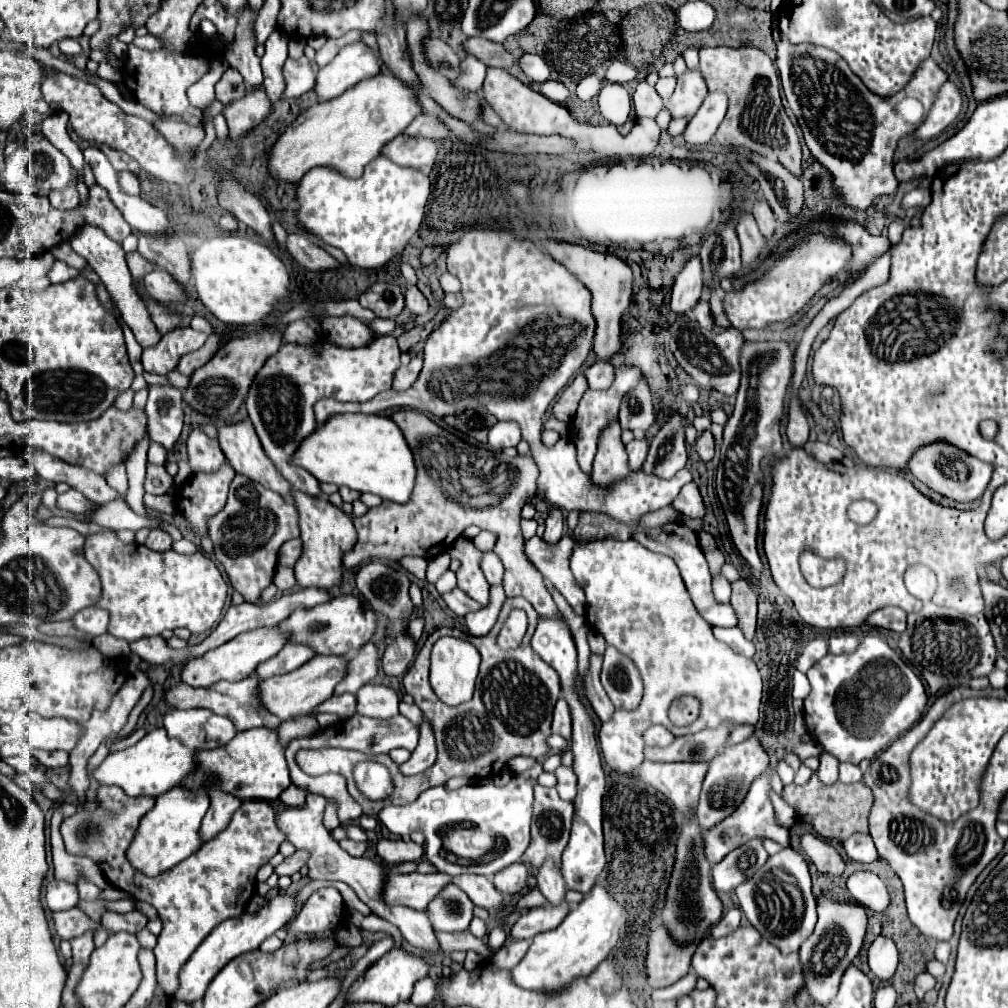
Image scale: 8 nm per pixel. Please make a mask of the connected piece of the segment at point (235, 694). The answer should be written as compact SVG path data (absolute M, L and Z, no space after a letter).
M250 675L250 677L246 677L244 681L238 681L238 683L218 681L210 687L206 687L206 689L204 687L194 689L194 687L188 687L186 683L180 683L166 693L166 701L168 701L168 705L178 707L178 709L186 709L186 707L210 709L216 715L228 717L238 731L246 731L246 729L252 729L252 727L278 727L278 717L268 713L268 709L262 707L260 683L262 683L262 679L258 679L256 675Z

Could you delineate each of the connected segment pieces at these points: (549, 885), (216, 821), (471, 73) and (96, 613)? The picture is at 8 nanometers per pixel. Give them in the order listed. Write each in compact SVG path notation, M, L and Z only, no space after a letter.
M548 857L544 861L544 865L538 869L536 883L538 883L538 889L542 891L542 895L548 899L548 903L562 903L564 901L566 885L564 885L562 873L556 867L556 863L552 861L552 857Z
M208 783L206 793L210 797L210 809L206 811L206 815L202 819L202 839L204 841L208 841L210 837L214 837L222 829L226 829L232 813L242 805L242 799L218 789L218 785Z
M468 53L462 59L462 75L458 81L454 81L454 85L458 85L458 89L468 89L468 91L478 91L482 87L484 75L486 75L486 63L480 61L476 55Z
M86 607L86 609L78 611L70 621L78 631L82 631L90 637L104 635L108 629L108 613L102 609L94 609L94 607Z

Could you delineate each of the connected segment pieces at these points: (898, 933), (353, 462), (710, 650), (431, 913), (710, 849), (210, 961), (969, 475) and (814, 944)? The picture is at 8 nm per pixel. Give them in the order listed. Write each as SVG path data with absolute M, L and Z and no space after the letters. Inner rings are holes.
M878 859L874 861L872 865L866 865L866 869L874 871L888 887L888 893L890 893L890 905L886 907L886 911L882 913L882 935L890 937L898 951L900 951L900 965L894 973L894 977L890 979L890 985L896 989L898 993L898 1005L916 1005L918 999L914 995L914 979L916 975L924 973L926 971L926 963L934 959L934 941L926 941L926 937L922 937L918 933L918 929L914 929L914 925L910 925L910 919L906 917L906 905L904 905L904 891L902 891L902 883L898 879L898 875L890 869L890 865L884 861L884 859Z
M338 415L330 417L326 425L320 425L294 453L294 465L304 467L322 483L334 483L338 487L350 487L360 493L374 493L386 501L406 503L416 483L416 465L412 449L408 447L402 431L390 417L382 415Z
M596 539L596 541L588 541L588 543L576 543L576 547L570 555L570 571L586 593L588 623L606 639L608 645L616 647L622 655L626 655L634 661L643 681L644 693L640 707L634 713L614 711L612 719L602 723L602 727L598 731L602 755L614 771L628 773L643 762L642 729L646 729L654 723L662 723L676 737L698 733L702 729L718 729L724 723L730 729L734 729L738 725L756 725L758 723L758 711L760 711L760 699L762 699L762 679L760 679L756 663L752 659L738 657L728 645L720 643L712 635L712 625L698 615L698 611L684 587L684 581L680 577L680 571L676 567L674 559L670 559L662 553L648 551L636 539L628 539L628 541ZM684 695L698 699L700 715L694 723L676 727L668 717L668 709L674 699L684 697Z
M448 885L438 895L438 901L430 903L430 909L426 913L434 929L448 933L462 933L468 929L472 921L472 907L474 907L472 901L460 887Z
M770 765L762 775L758 775L754 779L754 783L750 785L750 791L746 795L746 799L742 801L742 805L722 821L722 825L716 825L716 829L708 829L704 831L704 841L706 841L706 855L708 855L708 861L712 863L718 863L722 861L730 851L734 851L736 847L744 845L746 841L754 839L754 837L764 837L764 839L774 839L776 843L780 843L782 847L790 845L790 839L788 839L788 831L786 829L780 829L776 823L774 823L774 807L772 807L772 801L770 801L770 791L772 791L772 783L770 783L770 777L776 773L776 765Z
M280 891L276 897L268 899L268 903L256 911L256 913L242 913L240 917L232 917L222 921L222 925L218 925L218 929L214 929L210 933L210 937L206 937L206 941L202 941L202 945L194 951L194 957L190 957L190 961L186 961L186 965L182 967L182 985L178 987L178 993L174 995L174 999L178 1001L186 1001L186 1003L194 1003L198 999L204 997L204 991L208 987L208 983L214 979L214 975L232 959L236 959L238 955L256 951L260 947L260 943L274 935L278 929L282 929L294 915L298 905L298 893L288 893L288 891Z
M936 441L936 443L930 443L930 445L922 445L914 451L914 455L910 457L908 461L908 467L912 471L914 477L918 477L922 483L926 483L930 489L938 491L940 495L946 495L946 497L952 497L956 501L974 501L974 499L980 499L986 485L990 483L992 479L992 473L994 473L994 467L986 461L980 461L968 453L964 453L962 449L954 447L954 445L948 445L944 441ZM942 459L952 459L952 461L960 461L964 465L964 473L958 473L958 471L950 471L950 467L942 467Z
M826 893L818 899L818 923L814 933L804 941L800 949L800 965L804 975L804 989L812 997L816 1005L828 1007L828 1003L836 997L840 979L852 959L858 955L862 947L862 939L866 933L866 911L860 905L852 905L846 899L838 901L832 893Z

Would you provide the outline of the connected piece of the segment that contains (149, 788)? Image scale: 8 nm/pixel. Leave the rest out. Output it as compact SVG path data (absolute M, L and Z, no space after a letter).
M160 727L150 731L144 739L140 739L128 749L110 751L108 757L94 769L94 779L100 781L100 785L118 785L130 797L158 797L168 789L180 785L188 775L192 775L198 769L196 753L196 749L190 749L182 741L168 737L166 729Z

